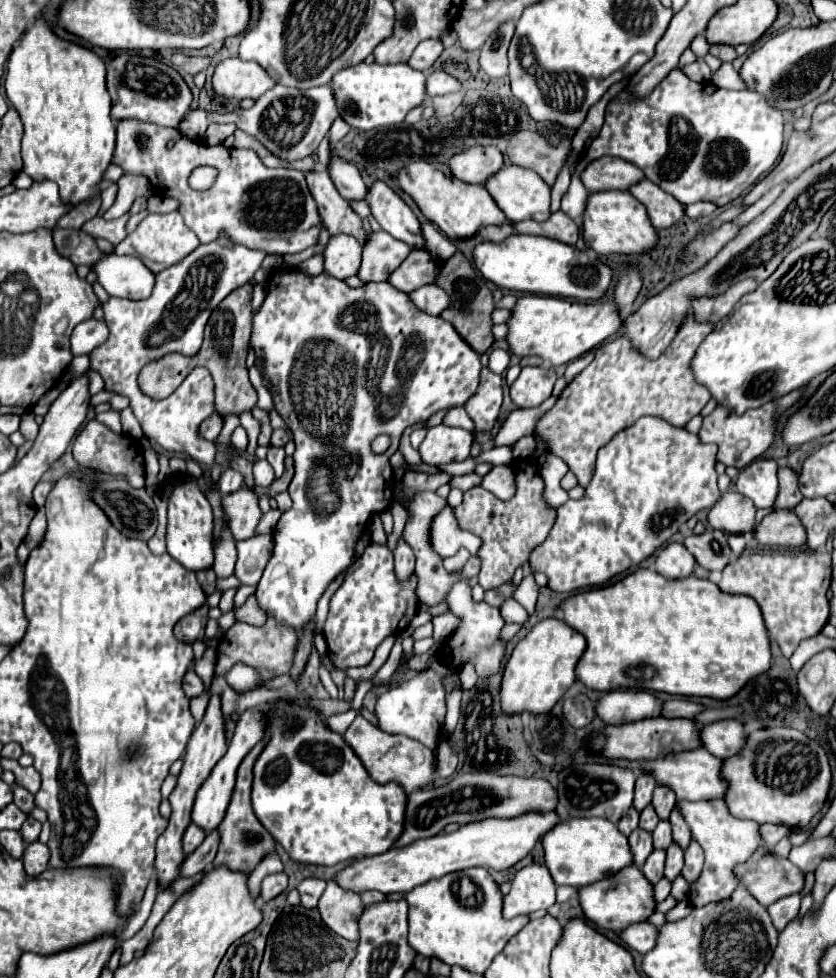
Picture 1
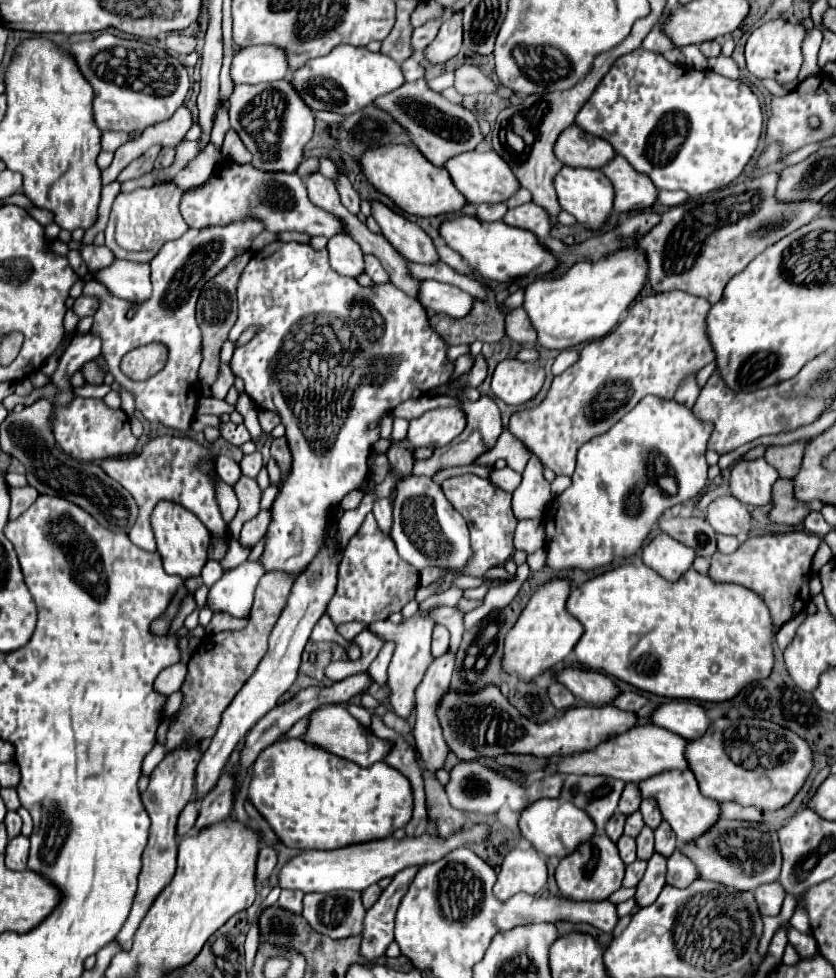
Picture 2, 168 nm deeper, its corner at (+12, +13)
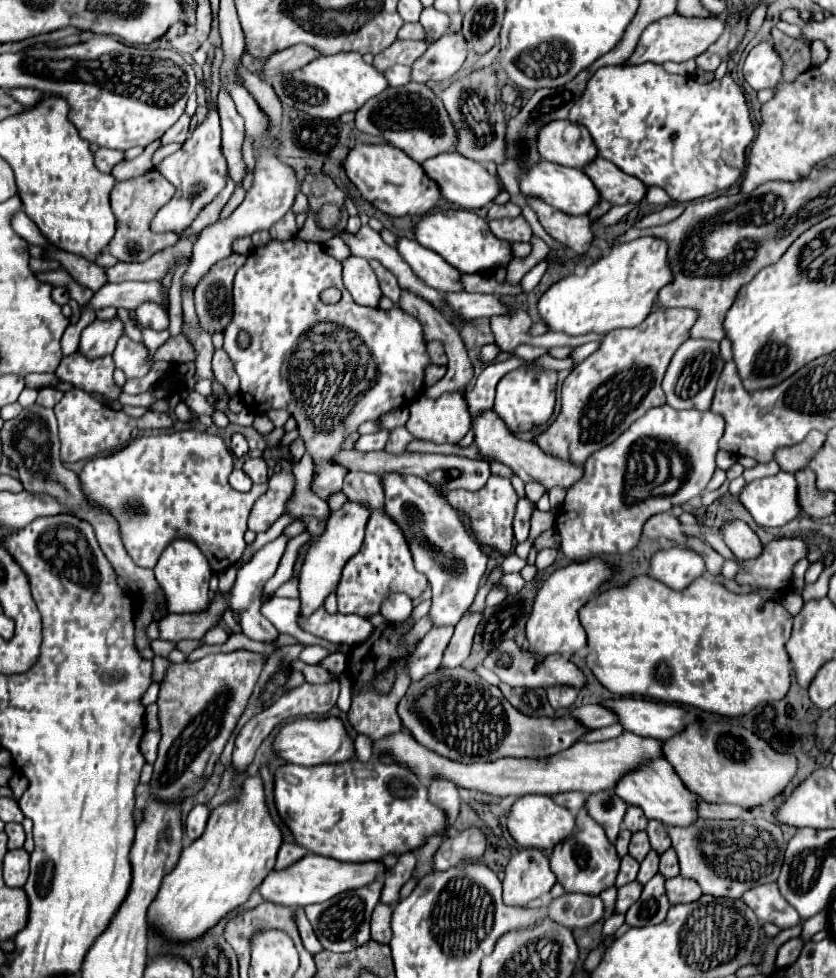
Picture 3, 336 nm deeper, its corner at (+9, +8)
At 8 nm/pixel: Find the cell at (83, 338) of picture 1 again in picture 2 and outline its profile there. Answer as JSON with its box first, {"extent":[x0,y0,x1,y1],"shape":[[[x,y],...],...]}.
{"extent":[73,295,97,317],"shape":[[[81,295],[81,297],[77,297],[75,299],[75,303],[73,303],[73,313],[77,315],[77,317],[87,317],[87,315],[95,315],[95,311],[97,311],[97,299],[95,297],[85,297],[85,295]]]}

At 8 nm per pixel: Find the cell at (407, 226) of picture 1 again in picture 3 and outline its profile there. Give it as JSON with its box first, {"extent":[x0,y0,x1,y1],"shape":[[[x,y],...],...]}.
{"extent":[398,238,464,292],"shape":[[[408,238],[398,240],[398,252],[416,272],[416,276],[430,288],[436,288],[440,292],[464,290],[464,284],[460,284],[462,274],[456,268],[452,268],[444,258],[436,256],[436,252],[426,250],[418,242]]]}

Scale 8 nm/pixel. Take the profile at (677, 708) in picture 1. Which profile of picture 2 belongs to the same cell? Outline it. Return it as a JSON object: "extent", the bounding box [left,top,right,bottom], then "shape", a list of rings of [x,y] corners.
{"extent":[613,691,649,711],"shape":[[[627,691],[627,693],[619,695],[619,697],[613,701],[613,705],[615,705],[615,707],[619,707],[619,709],[639,711],[639,709],[641,709],[641,707],[643,707],[647,701],[649,701],[647,697],[639,695],[639,693],[635,693],[635,691]]]}

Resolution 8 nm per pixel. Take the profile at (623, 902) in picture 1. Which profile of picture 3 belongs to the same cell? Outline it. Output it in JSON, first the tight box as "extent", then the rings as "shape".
{"extent":[550,808,620,894],"shape":[[[582,808],[576,814],[576,828],[572,836],[564,840],[564,844],[556,844],[550,856],[550,868],[556,874],[558,882],[566,888],[566,892],[580,892],[580,894],[600,894],[602,890],[614,886],[616,872],[620,868],[620,858],[616,856],[614,846],[606,838],[600,824],[596,824],[588,812]]]}

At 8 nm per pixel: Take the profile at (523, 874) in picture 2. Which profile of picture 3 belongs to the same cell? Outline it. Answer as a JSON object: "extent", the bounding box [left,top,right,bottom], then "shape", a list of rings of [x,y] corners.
{"extent":[504,850,556,906],"shape":[[[520,850],[514,854],[506,866],[504,876],[504,902],[508,906],[522,906],[542,894],[548,894],[556,884],[556,876],[550,870],[544,852]]]}

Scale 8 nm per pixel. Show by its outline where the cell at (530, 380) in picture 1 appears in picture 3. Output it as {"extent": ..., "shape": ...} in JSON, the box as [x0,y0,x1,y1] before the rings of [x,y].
{"extent":[494,364,558,432],"shape":[[[524,364],[512,372],[508,372],[496,386],[494,410],[504,420],[508,430],[514,432],[530,432],[534,426],[546,424],[554,414],[556,406],[556,380],[558,372],[548,370],[536,364]]]}

